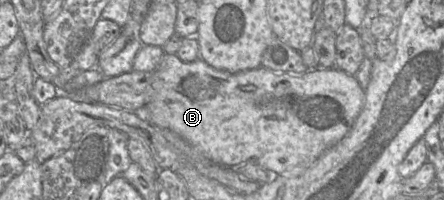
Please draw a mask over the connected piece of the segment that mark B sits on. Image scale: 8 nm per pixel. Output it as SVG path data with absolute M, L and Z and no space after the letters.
M164 53L159 67L153 74L153 96L142 112L138 113L143 120L149 121L158 129L169 129L191 145L197 147L213 163L221 166L231 167L235 171L245 164L254 164L267 171L274 171L277 175L285 177L297 177L311 165L324 151L338 143L350 131L358 115L360 114L365 101L365 90L363 90L356 78L336 67L325 69L309 69L303 74L290 74L275 72L265 67L230 73L218 70L208 65L200 57L193 62L183 62L176 54Z

